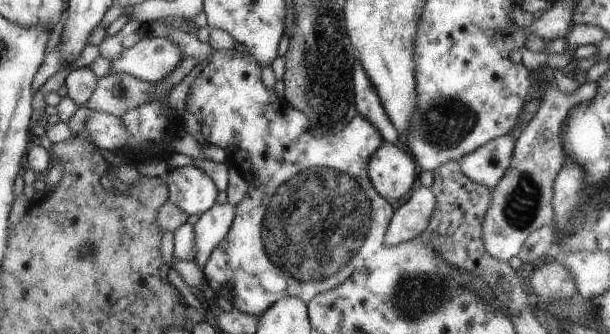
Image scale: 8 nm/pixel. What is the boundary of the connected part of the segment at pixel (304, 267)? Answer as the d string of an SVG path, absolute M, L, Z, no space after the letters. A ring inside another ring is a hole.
M222 49L216 51L211 58L210 64L192 82L190 93L185 101L185 110L194 114L200 124L199 137L201 141L210 145L222 147L228 153L228 164L240 169L241 176L249 184L246 195L235 206L236 218L234 218L229 233L216 244L214 250L211 250L210 256L203 266L205 279L208 281L210 288L213 290L214 297L221 297L220 291L224 284L232 284L234 298L230 299L238 312L249 315L261 316L261 314L285 296L293 296L302 299L305 303L310 302L314 295L330 290L339 284L342 284L354 270L360 270L364 266L364 261L370 258L375 252L383 247L384 235L390 224L394 208L386 199L378 194L374 188L370 177L368 176L368 163L371 154L384 143L378 129L371 122L357 114L350 122L336 134L326 134L326 136L316 136L314 134L310 121L304 113L293 106L289 105L286 100L274 91L266 88L261 77L261 64L248 52L239 51L238 49Z

